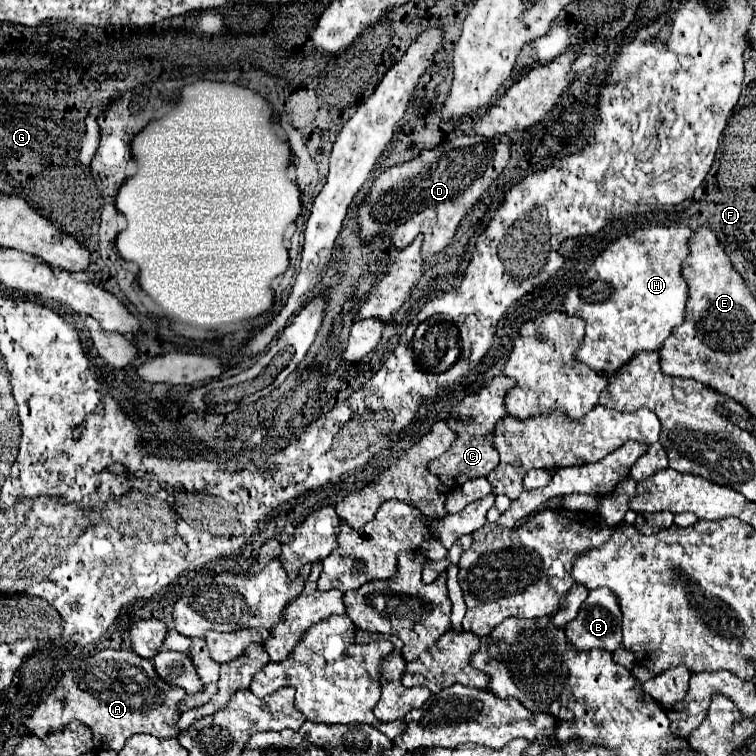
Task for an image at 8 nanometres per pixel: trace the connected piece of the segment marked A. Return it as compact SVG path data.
M104 649L88 657L80 667L64 673L56 689L24 721L26 729L38 737L46 737L52 731L62 731L76 719L94 731L94 745L98 751L120 751L126 739L134 733L150 733L162 739L178 737L178 703L186 697L186 691L166 683L156 673L150 659L144 659L144 687L140 687L140 669L142 659L134 655L134 651Z

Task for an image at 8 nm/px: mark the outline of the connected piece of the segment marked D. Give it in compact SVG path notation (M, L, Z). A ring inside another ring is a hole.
M460 135L452 137L448 141L442 141L436 149L424 151L416 159L390 167L386 169L372 185L370 195L364 199L360 205L360 217L358 225L362 229L360 237L362 239L374 239L380 233L386 233L392 237L394 247L404 249L414 241L418 233L426 237L426 255L434 255L442 251L456 235L456 229L460 221L466 217L466 213L474 207L474 203L484 195L484 191L490 187L492 181L498 179L502 169L506 167L510 159L510 149L512 149L512 139L506 135L498 135L494 139L486 139L482 135Z

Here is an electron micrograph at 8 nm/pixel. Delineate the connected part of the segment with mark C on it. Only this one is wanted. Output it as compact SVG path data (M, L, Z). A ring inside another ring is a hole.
M502 375L502 377L494 377L490 381L486 381L486 387L482 387L476 395L468 395L464 397L464 401L460 405L456 405L454 413L450 413L448 425L452 431L458 433L454 445L450 447L450 451L446 451L442 457L430 461L430 471L434 471L442 483L446 483L446 477L454 483L454 487L460 487L464 481L468 479L476 479L476 477L486 477L490 471L494 471L494 467L498 467L500 459L498 459L498 451L494 447L494 427L508 417L506 405L504 405L504 397L508 393L508 389L512 389L516 383L514 379Z

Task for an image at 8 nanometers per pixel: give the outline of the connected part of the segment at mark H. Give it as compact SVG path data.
M640 227L630 235L622 235L614 243L610 243L586 269L584 279L586 287L580 291L568 291L564 299L564 311L568 315L582 317L586 321L586 337L582 347L578 349L578 359L586 363L590 369L598 373L606 373L614 377L636 353L642 351L658 351L662 343L670 337L672 329L680 325L686 317L686 299L688 285L682 275L682 263L688 257L688 239L692 231L690 227Z

